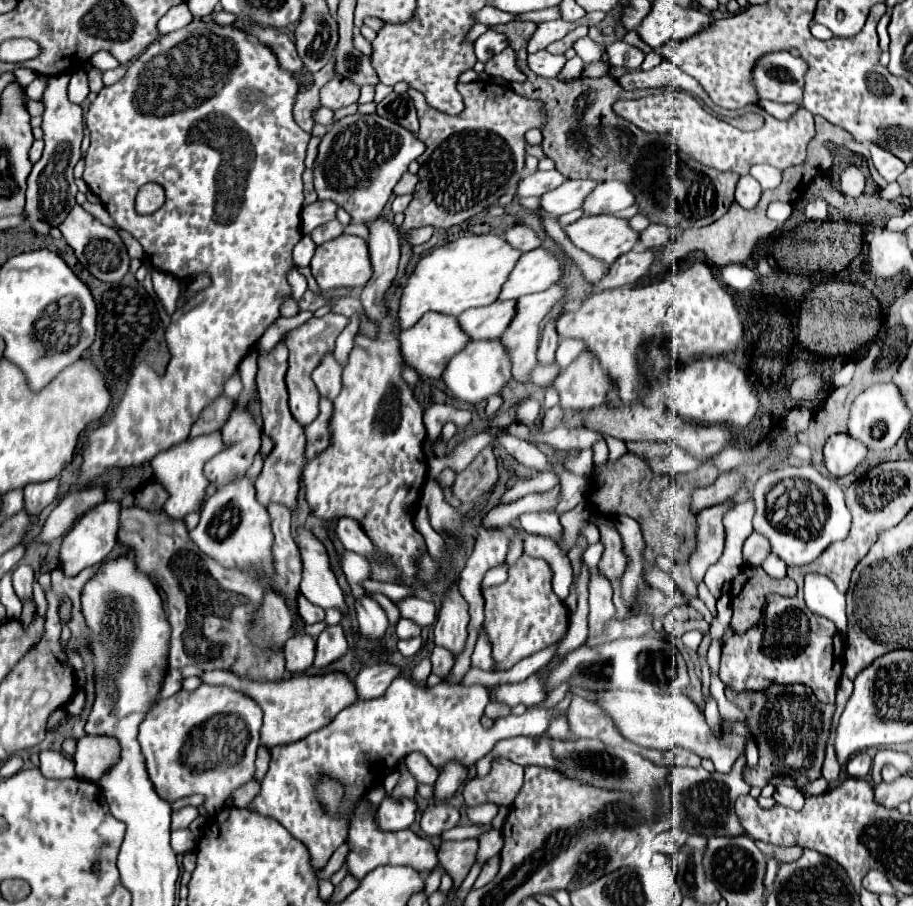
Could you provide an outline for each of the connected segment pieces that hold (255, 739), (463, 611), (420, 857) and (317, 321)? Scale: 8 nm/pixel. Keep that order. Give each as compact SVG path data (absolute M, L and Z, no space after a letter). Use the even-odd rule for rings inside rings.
M203 684L193 692L179 690L167 700L157 700L139 726L139 744L155 792L167 802L175 802L191 794L203 794L207 810L211 814L219 812L231 790L255 778L255 756L259 746L261 716L261 708L253 698L229 686Z
M453 584L451 594L443 598L443 604L439 608L439 616L435 622L435 644L447 648L457 658L465 650L467 624L469 624L467 604L461 598L457 586Z
M365 796L357 800L351 818L349 818L349 834L347 834L347 846L349 846L349 854L347 854L347 870L351 876L355 876L357 880L365 878L371 870L375 870L377 866L383 864L393 864L393 866L411 866L419 872L429 872L435 868L437 864L437 850L433 848L433 844L421 836L417 836L413 830L399 830L399 832L383 832L379 830L377 822L375 822L375 814L377 814L377 806L373 806Z
M329 312L323 318L311 318L305 324L301 324L299 328L291 330L285 336L285 344L289 348L289 370L287 370L287 390L289 390L289 408L293 418L297 418L297 422L301 422L303 426L311 424L317 416L319 416L319 390L311 380L311 372L319 366L319 362L331 354L335 350L335 340L337 336L343 332L343 328L349 324L349 318Z

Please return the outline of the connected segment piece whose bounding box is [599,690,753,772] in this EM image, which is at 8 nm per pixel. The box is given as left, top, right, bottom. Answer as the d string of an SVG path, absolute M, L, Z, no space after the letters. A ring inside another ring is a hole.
M673 690L665 696L645 698L641 692L599 692L601 694L601 708L609 712L609 716L617 722L617 728L625 738L631 742L655 748L655 750L669 750L673 744L685 750L699 754L701 758L709 758L715 764L717 772L729 772L733 762L745 754L747 740L753 740L753 732L747 722L739 720L721 720L719 732L713 732L707 724L703 708L699 708L687 694L681 690Z

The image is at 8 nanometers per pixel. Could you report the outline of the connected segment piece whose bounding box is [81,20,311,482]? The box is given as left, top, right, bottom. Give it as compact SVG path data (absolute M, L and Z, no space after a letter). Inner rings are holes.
M193 20L191 24L187 24L185 28L159 36L137 60L131 62L131 66L127 68L127 74L113 86L105 86L99 96L91 102L87 116L85 116L85 124L91 130L91 146L85 154L85 172L83 172L83 180L87 182L87 186L91 188L91 192L103 202L103 206L107 208L107 212L111 214L111 218L117 222L119 228L127 230L129 234L133 234L145 254L151 258L151 264L157 270L163 270L167 274L179 276L179 280L185 280L187 276L193 276L197 272L209 272L211 274L211 286L197 294L197 298L193 298L193 302L189 302L189 306L183 306L181 310L173 312L171 316L171 324L167 326L167 334L165 340L169 344L169 352L171 352L171 362L169 362L169 372L165 376L159 378L159 384L143 384L143 382L129 382L125 388L125 394L121 398L121 404L117 406L113 418L109 424L97 428L91 436L89 442L83 450L83 480L81 482L89 482L93 476L101 474L103 470L115 466L115 468L131 468L131 466L141 466L143 462L149 462L151 458L155 458L159 452L169 450L171 446L177 446L181 442L187 440L191 424L197 420L197 414L213 400L219 398L223 392L223 382L235 372L235 368L239 366L241 358L255 346L255 342L263 336L265 328L279 318L279 306L283 296L287 296L291 292L285 274L287 270L293 266L293 258L291 258L291 250L293 246L299 242L301 238L301 204L303 204L303 182L301 182L301 174L305 170L305 150L309 144L311 134L307 134L305 130L301 130L291 114L295 96L299 92L301 82L281 70L277 58L271 54L271 50L267 46L261 46L253 36L245 34L243 30L235 28L235 26L221 26L217 22L201 22L201 20ZM147 182L157 182L163 186L165 190L165 204L161 206L161 210L157 210L151 216L139 216L135 212L135 196L139 192L139 188Z

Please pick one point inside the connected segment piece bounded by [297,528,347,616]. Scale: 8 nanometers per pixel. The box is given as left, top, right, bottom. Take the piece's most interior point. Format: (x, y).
(319, 585)

